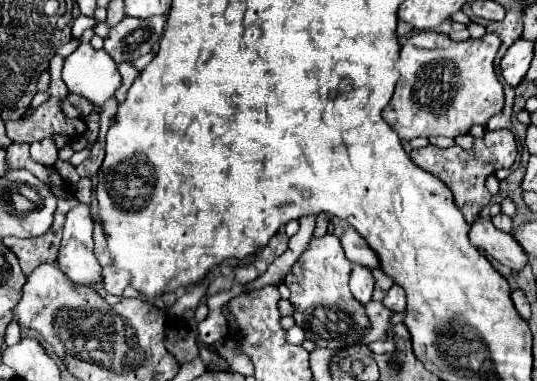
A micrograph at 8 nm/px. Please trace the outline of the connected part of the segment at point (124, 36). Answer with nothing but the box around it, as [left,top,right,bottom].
[105,16,167,62]

